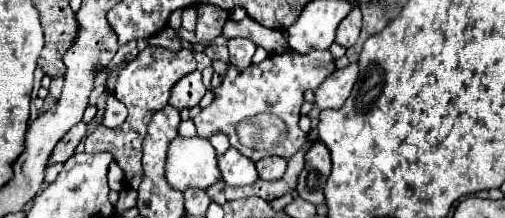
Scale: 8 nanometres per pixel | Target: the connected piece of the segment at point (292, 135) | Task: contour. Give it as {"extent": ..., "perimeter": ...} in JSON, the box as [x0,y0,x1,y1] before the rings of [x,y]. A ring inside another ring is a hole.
{"extent":[194,49,336,159],"perimeter":[[[288,49],[286,53],[270,55],[260,65],[250,65],[244,71],[238,71],[236,67],[228,65],[228,73],[226,73],[222,85],[218,89],[214,89],[214,101],[206,109],[202,109],[202,113],[194,119],[194,125],[198,129],[198,137],[210,137],[216,131],[224,131],[226,135],[230,135],[232,147],[236,147],[246,157],[256,159],[254,157],[256,151],[250,149],[250,147],[244,147],[240,143],[240,139],[236,135],[236,127],[246,117],[252,117],[252,115],[258,115],[258,113],[274,113],[286,123],[288,137],[276,149],[260,151],[260,159],[268,157],[268,155],[278,155],[278,157],[290,159],[310,141],[308,135],[302,133],[302,129],[298,127],[301,116],[300,109],[302,101],[304,101],[302,99],[304,89],[318,87],[328,75],[332,75],[332,71],[336,71],[336,57],[328,49],[326,51],[312,49],[310,53],[304,53],[304,55]]]}

